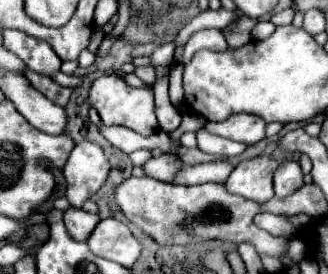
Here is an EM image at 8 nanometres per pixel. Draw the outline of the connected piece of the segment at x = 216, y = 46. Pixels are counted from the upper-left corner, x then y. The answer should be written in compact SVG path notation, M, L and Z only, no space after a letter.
M202 29L190 35L186 47L184 47L184 63L192 59L192 55L200 49L210 49L210 51L222 51L226 49L226 39L218 29Z

